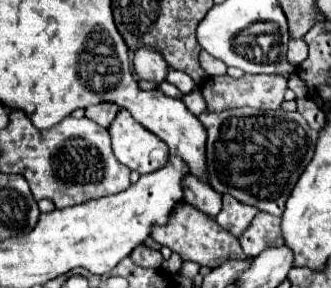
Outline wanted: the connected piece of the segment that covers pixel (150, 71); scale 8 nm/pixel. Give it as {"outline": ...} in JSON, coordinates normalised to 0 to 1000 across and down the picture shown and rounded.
{"outline":[[[420,167],[402,201],[402,236],[426,278],[456,285],[492,285],[511,250],[511,222],[498,215],[492,188],[462,167]]]}

